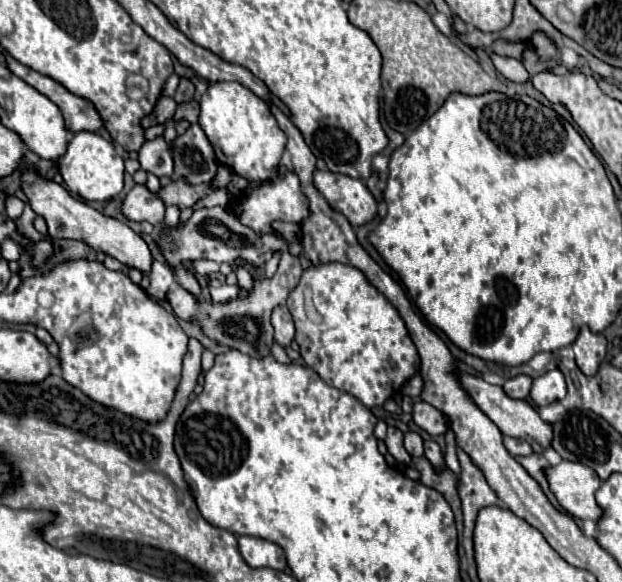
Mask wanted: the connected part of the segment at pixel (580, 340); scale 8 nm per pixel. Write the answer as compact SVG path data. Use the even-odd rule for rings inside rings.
M582 327L574 341L576 363L584 375L596 375L600 363L606 357L606 337L602 333L592 333L588 327Z

